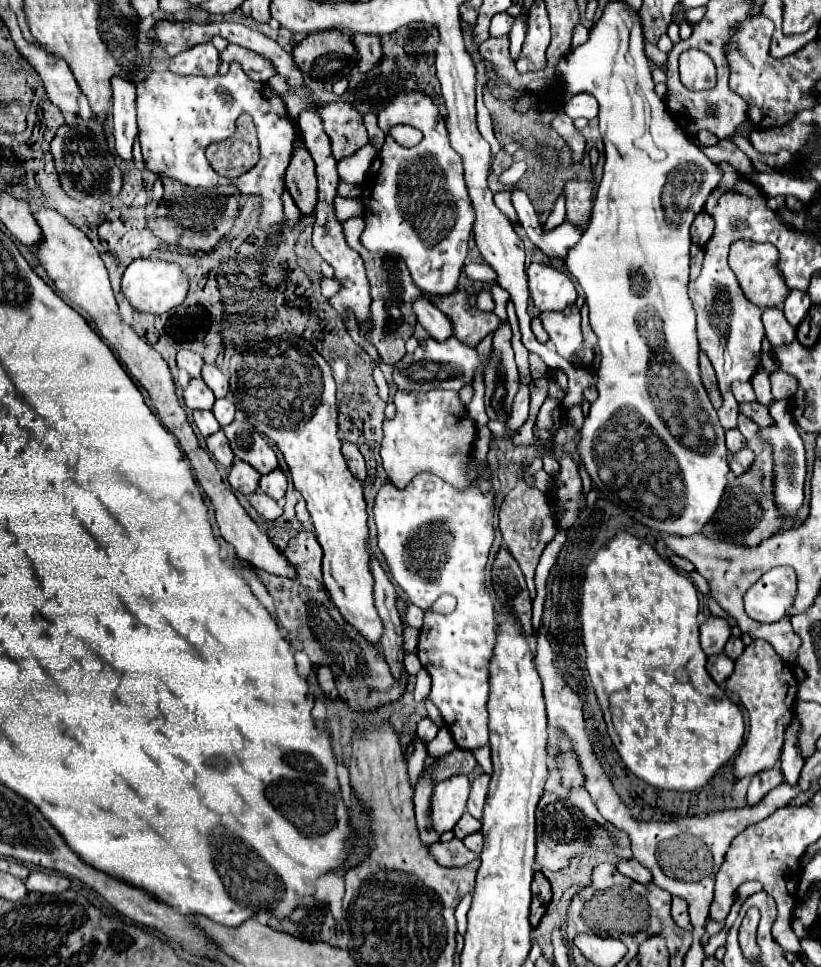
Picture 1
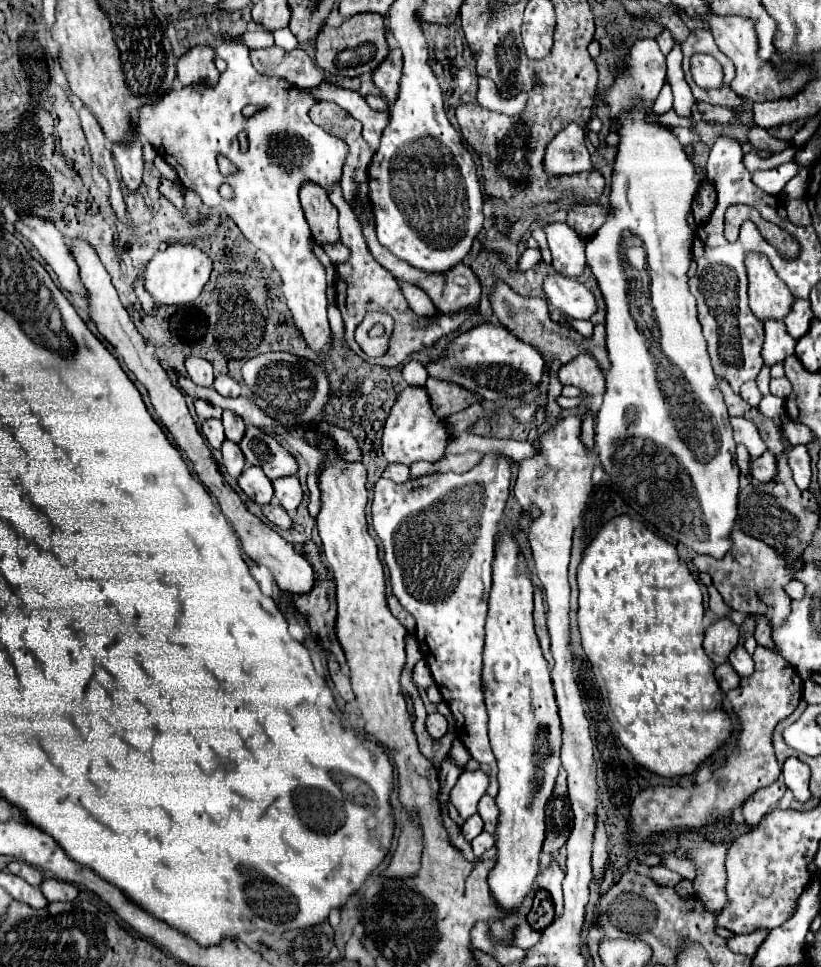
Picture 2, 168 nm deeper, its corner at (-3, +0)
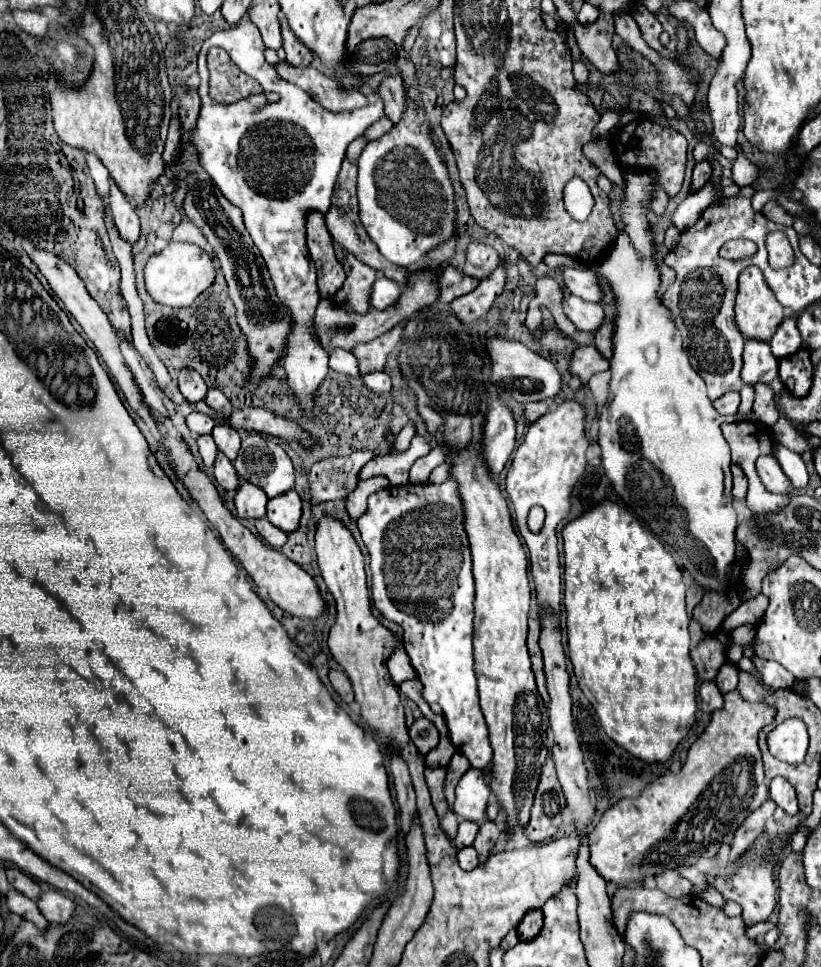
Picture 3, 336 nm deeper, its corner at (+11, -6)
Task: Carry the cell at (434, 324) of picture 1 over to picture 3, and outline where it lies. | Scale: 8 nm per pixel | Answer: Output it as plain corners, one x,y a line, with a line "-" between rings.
378,275
378,279
372,285
372,295
370,295
370,307
372,309
384,309
384,305
392,305
400,297
400,285
384,275

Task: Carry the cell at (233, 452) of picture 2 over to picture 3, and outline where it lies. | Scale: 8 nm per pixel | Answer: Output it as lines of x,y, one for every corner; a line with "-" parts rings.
218,453
216,463
214,463
214,477
218,481
218,485
226,491
236,491
240,481
236,475
236,469
232,465
232,461
228,457
224,457
224,453

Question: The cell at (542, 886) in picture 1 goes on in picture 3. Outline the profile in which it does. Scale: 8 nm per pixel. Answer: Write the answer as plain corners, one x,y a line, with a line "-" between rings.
538,909
528,911
518,925
518,939
520,941
532,941
542,931
542,923
544,923
542,911
538,911

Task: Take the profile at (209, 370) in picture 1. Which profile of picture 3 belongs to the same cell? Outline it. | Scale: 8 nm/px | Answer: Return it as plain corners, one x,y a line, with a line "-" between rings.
210,389
204,401
206,401
206,405
210,409
214,409
216,413
220,413
222,417
228,419
232,415
232,405
230,405
230,401
226,399
226,395
220,389

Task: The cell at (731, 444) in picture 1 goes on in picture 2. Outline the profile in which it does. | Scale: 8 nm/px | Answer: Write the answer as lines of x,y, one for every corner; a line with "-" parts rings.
736,445
736,463
740,467
742,473
748,473
748,463
750,463
750,455
746,451
744,445

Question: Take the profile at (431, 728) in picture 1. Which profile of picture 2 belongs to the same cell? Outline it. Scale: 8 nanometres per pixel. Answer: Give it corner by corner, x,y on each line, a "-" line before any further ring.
430,713
426,719
426,729
434,739
440,739
446,733
446,719
440,713

